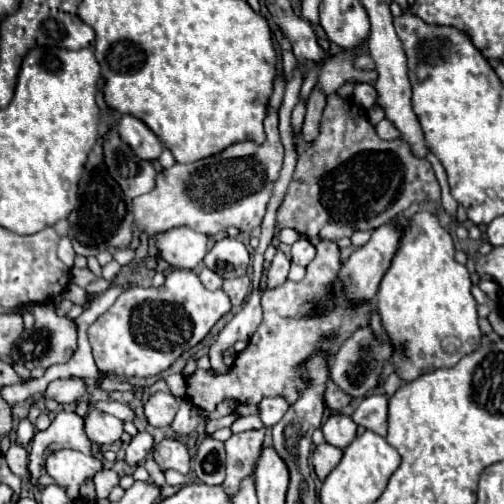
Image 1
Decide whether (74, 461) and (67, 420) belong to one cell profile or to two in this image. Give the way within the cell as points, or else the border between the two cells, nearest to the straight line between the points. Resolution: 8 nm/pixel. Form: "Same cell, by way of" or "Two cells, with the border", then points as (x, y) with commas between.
Two cells, with the border (46, 473), (47, 458), (53, 452), (57, 452), (57, 450), (78, 450), (88, 455), (94, 453)

